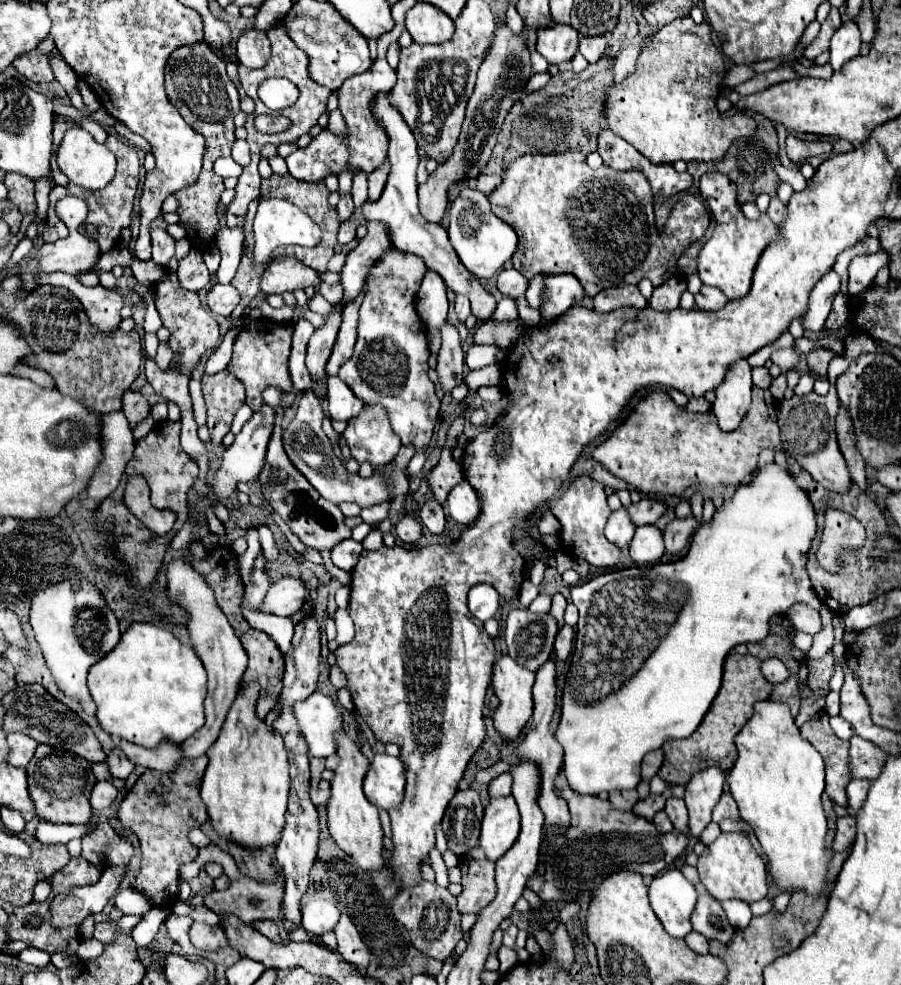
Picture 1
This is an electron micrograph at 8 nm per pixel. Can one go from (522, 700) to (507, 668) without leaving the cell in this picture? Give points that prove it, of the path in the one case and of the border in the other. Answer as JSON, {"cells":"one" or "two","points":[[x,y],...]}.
{"cells":"one","points":[[515,684]]}

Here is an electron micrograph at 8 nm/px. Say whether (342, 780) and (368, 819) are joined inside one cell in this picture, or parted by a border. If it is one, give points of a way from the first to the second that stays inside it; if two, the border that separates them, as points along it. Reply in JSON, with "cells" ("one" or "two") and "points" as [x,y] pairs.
{"cells":"one","points":[[368,818]]}

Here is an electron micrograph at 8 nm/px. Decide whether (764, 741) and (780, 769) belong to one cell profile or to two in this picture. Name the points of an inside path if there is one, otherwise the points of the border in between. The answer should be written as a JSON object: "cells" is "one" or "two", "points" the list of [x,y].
{"cells":"one","points":[[777,755]]}

